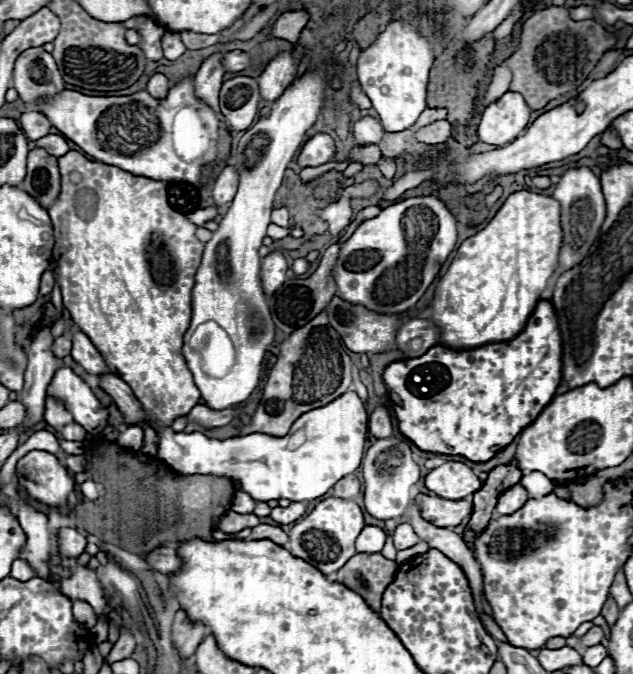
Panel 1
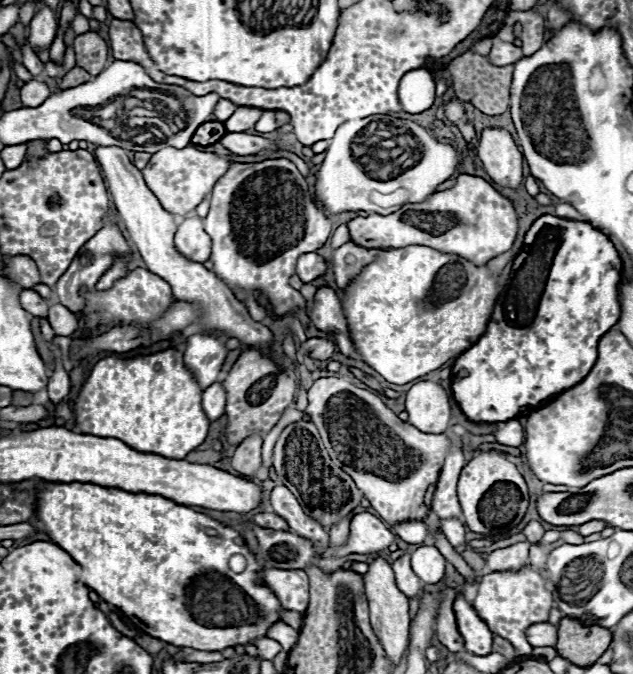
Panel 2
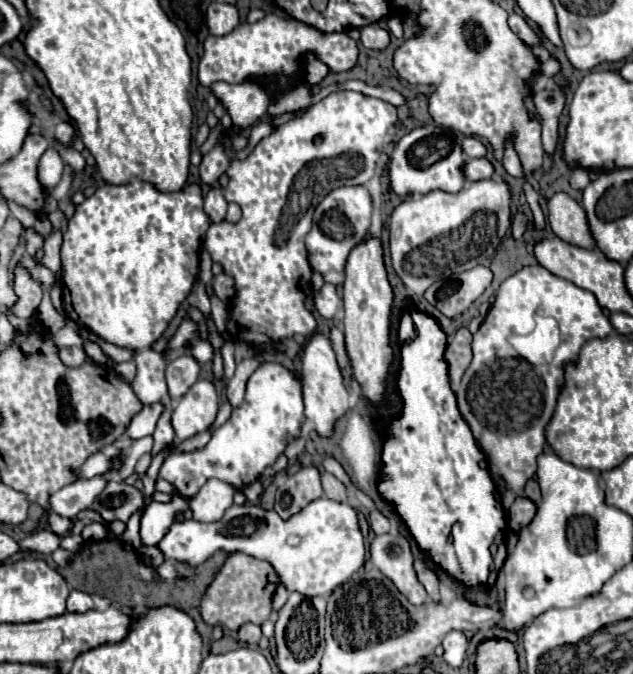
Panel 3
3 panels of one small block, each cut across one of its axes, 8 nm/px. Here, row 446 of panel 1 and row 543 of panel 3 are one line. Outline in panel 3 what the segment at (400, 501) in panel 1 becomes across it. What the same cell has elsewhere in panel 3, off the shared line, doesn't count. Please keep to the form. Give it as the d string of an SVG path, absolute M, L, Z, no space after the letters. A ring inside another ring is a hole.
M392 532L374 536L370 542L370 560L412 604L426 602L428 594L414 572L414 556L406 536Z

